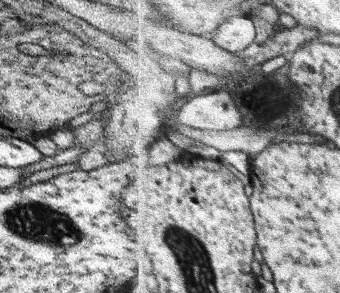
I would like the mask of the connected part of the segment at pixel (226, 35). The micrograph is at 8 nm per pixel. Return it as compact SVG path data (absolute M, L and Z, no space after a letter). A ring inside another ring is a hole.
M235 16L229 18L217 30L209 35L217 46L235 54L239 53L255 42L257 28L251 17Z

